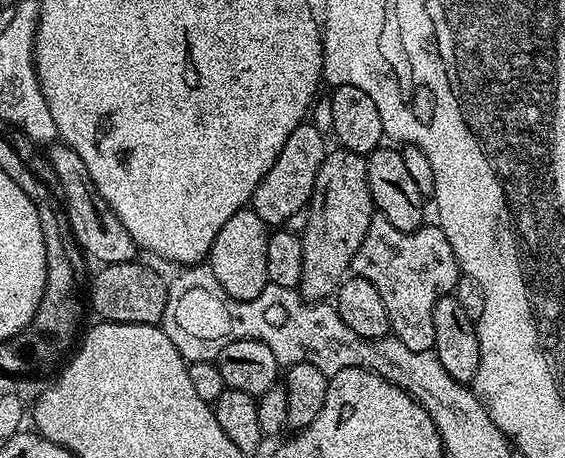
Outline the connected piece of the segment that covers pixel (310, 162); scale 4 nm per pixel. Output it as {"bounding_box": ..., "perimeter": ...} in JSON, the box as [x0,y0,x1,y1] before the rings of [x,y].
{"bounding_box":[250,123,326,227],"perimeter":[[[312,123],[294,127],[294,132],[291,133],[290,139],[286,139],[282,151],[278,151],[278,159],[274,159],[274,167],[266,171],[262,183],[258,183],[250,202],[250,208],[265,225],[282,227],[290,215],[304,211],[311,202],[318,171],[324,162],[326,152],[324,139],[326,139],[325,134]]]}

